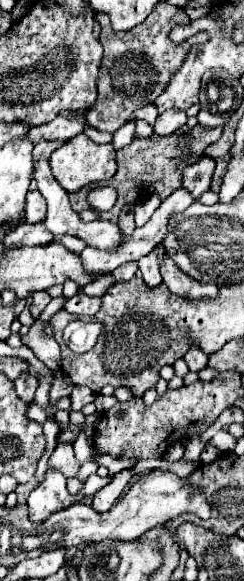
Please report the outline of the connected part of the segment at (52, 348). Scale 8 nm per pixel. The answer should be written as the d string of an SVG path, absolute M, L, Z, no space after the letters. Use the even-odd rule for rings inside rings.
M57 297L57 299L51 299L51 303L43 309L43 313L35 319L33 327L29 329L27 335L23 335L23 345L27 345L49 369L53 371L59 371L61 369L61 353L59 353L59 345L57 341L51 337L51 335L45 335L43 333L43 325L49 323L51 315L61 309L65 305L65 297Z

